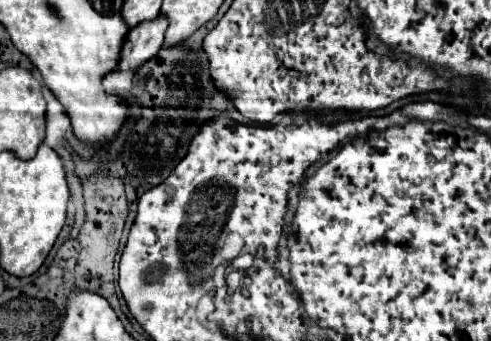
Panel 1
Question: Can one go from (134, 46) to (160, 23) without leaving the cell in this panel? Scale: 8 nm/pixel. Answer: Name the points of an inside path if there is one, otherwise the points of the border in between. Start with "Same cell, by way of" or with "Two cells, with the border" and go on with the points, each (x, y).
Same cell, by way of (145, 31)

